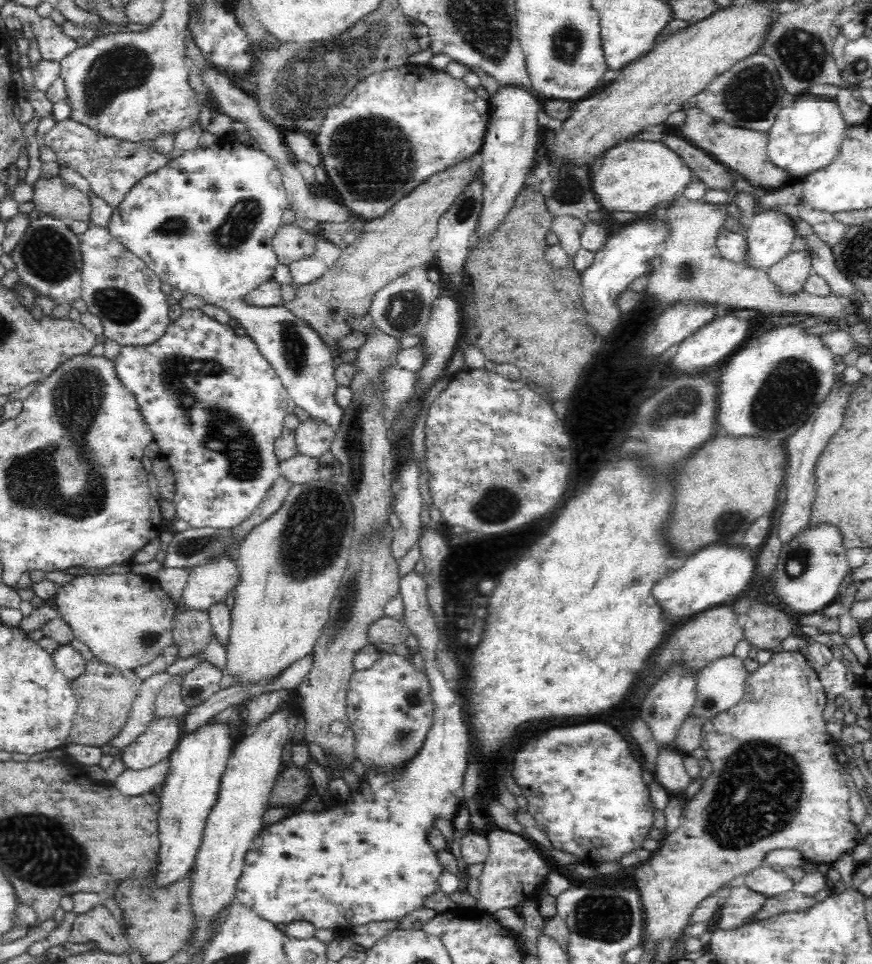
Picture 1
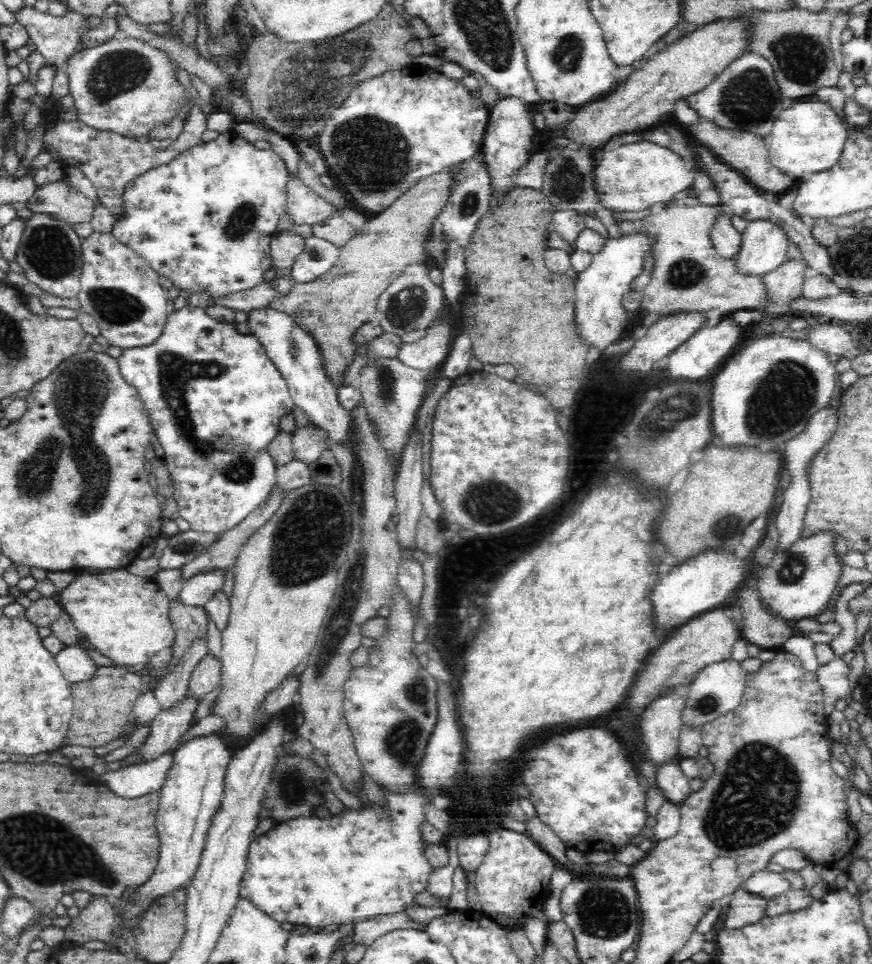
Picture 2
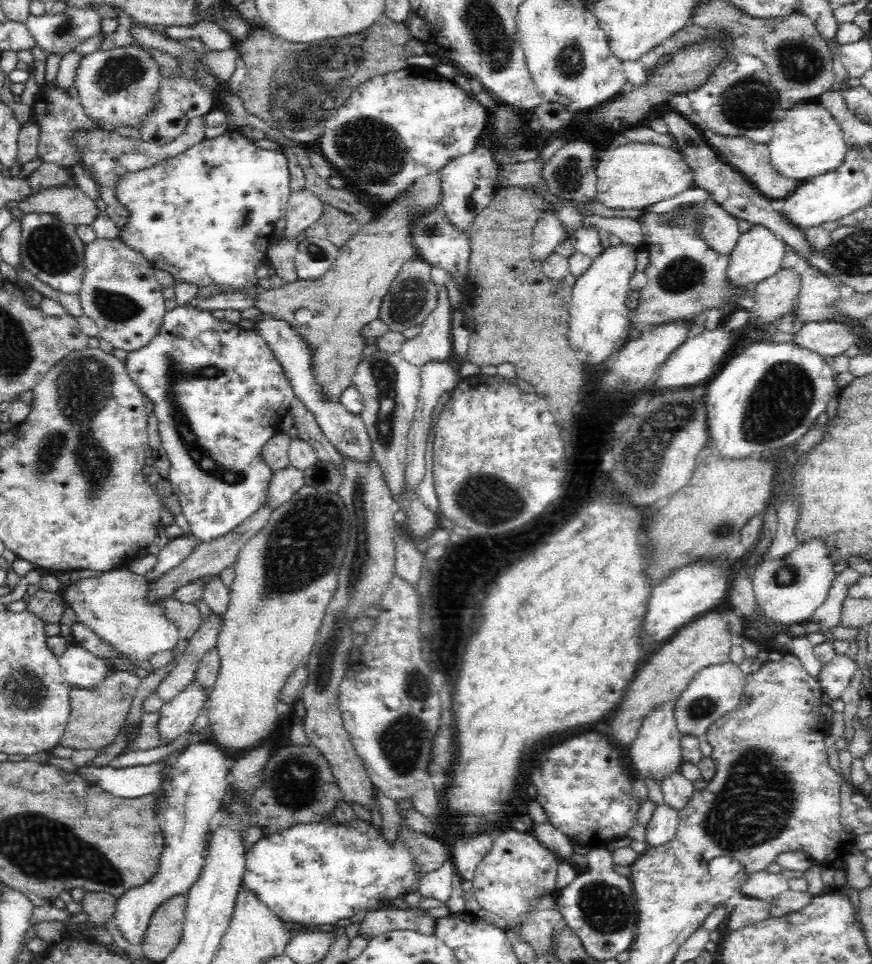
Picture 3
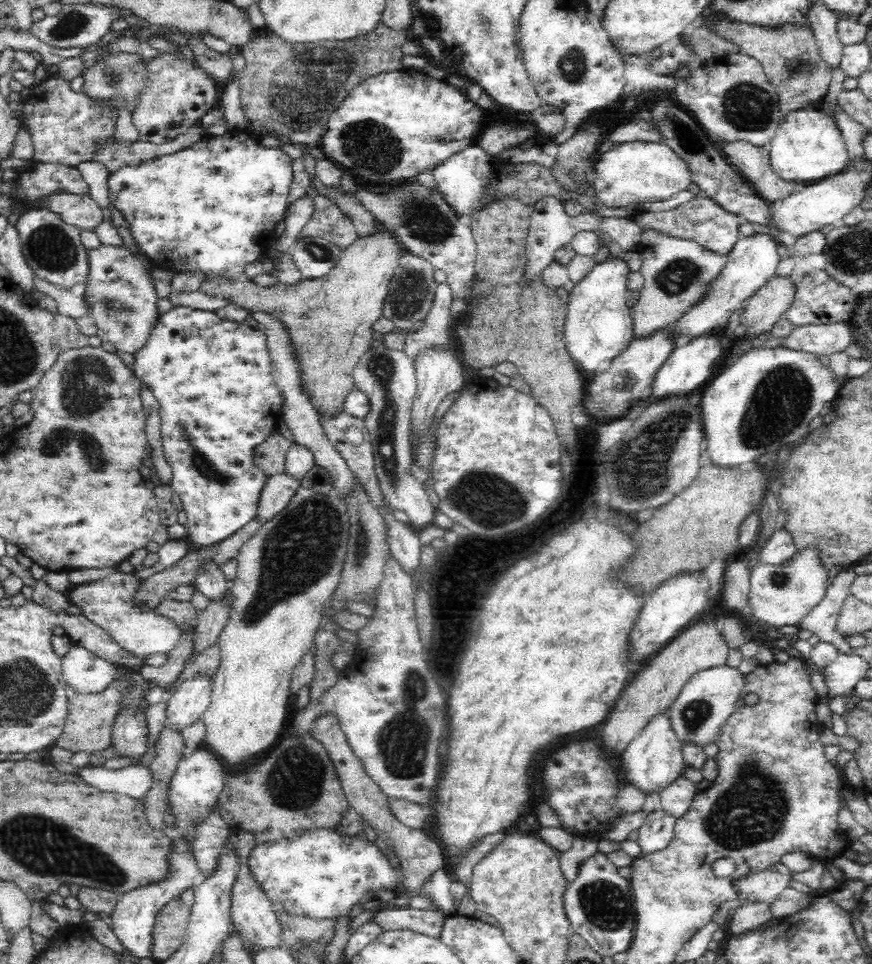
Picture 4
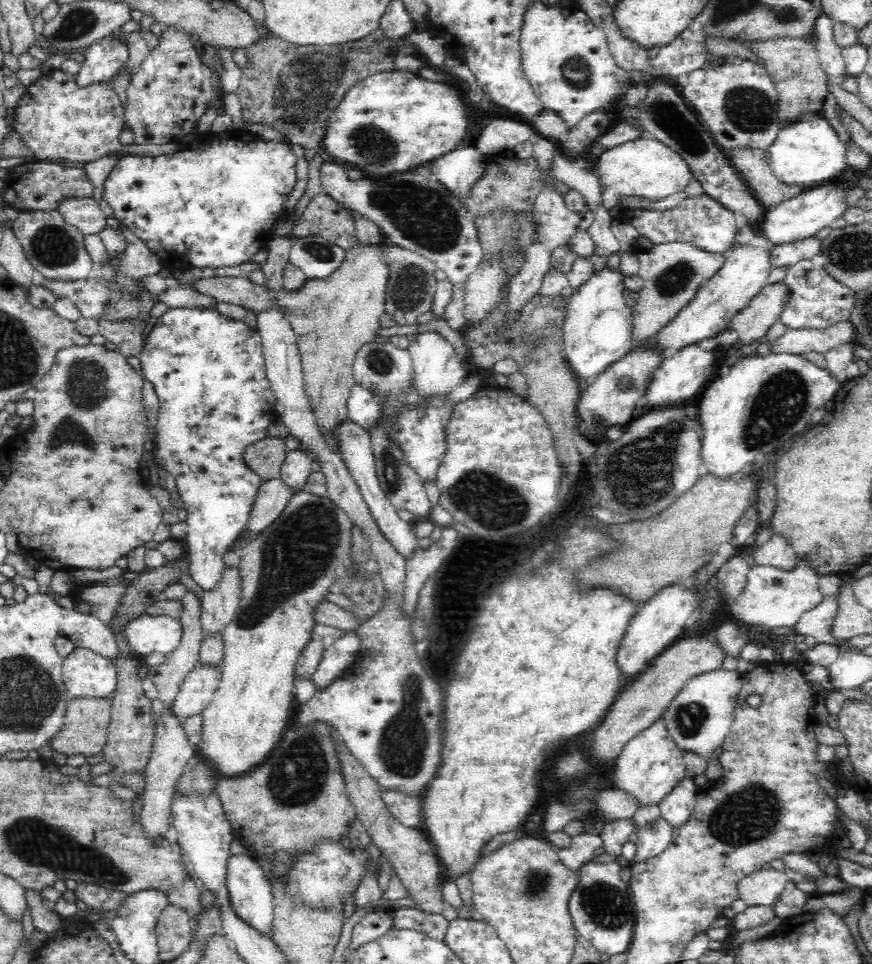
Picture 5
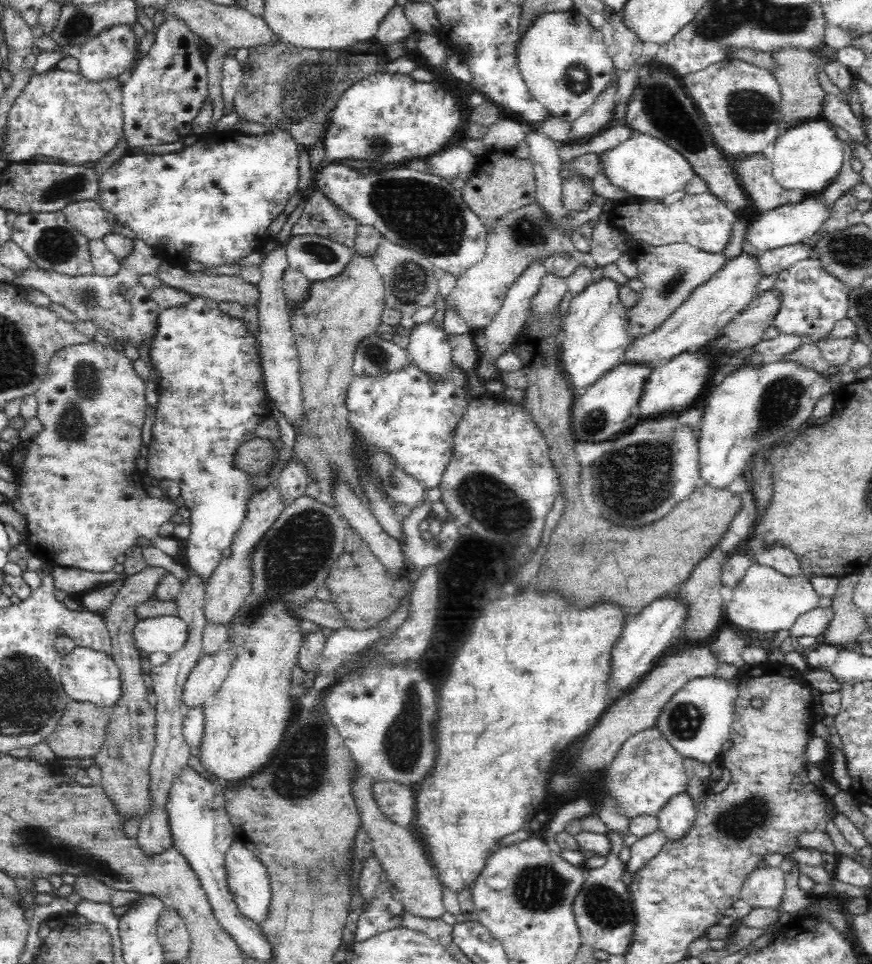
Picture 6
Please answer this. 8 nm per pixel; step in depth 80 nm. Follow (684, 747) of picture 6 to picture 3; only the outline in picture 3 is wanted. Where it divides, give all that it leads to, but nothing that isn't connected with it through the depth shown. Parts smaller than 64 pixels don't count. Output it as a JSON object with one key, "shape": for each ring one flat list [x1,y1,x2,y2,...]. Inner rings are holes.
{"shape":[[730,661,700,670,674,703,674,719,678,733,682,737,703,739,707,731,714,726,714,722,738,707,746,684,747,676,738,665]]}

